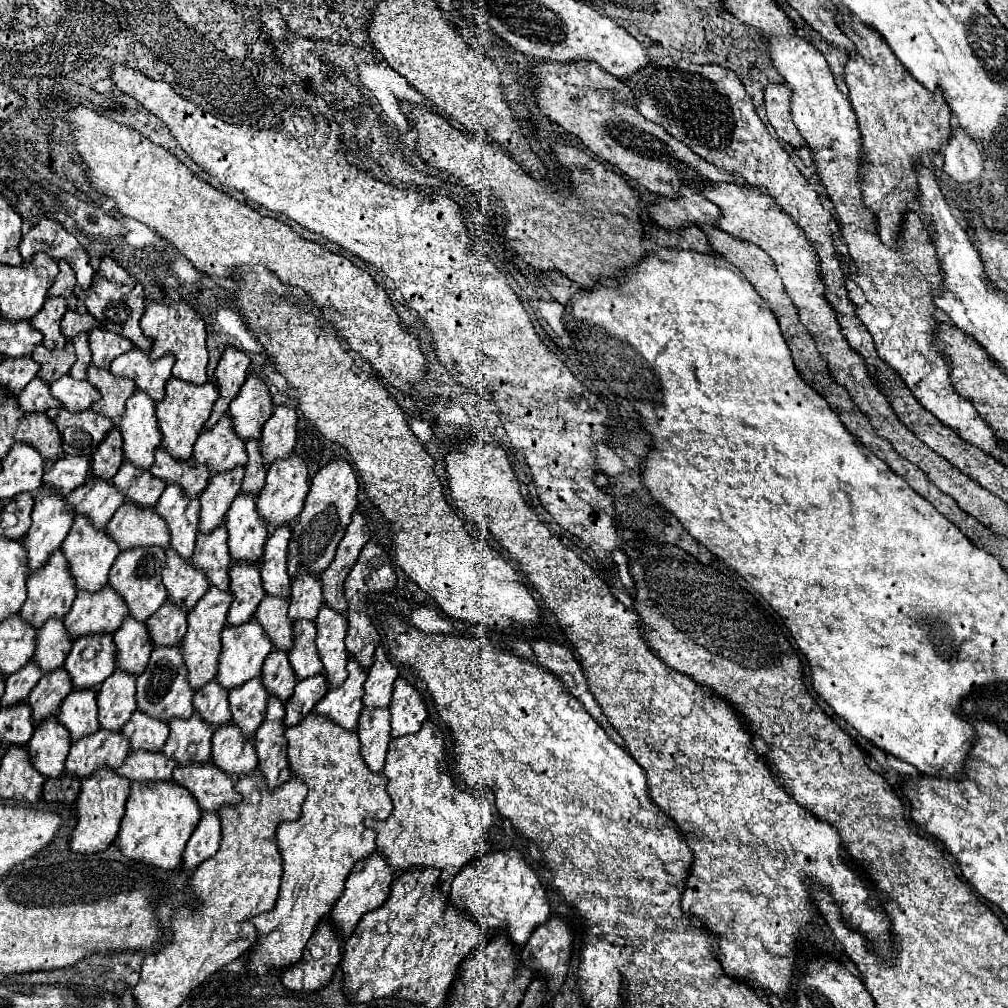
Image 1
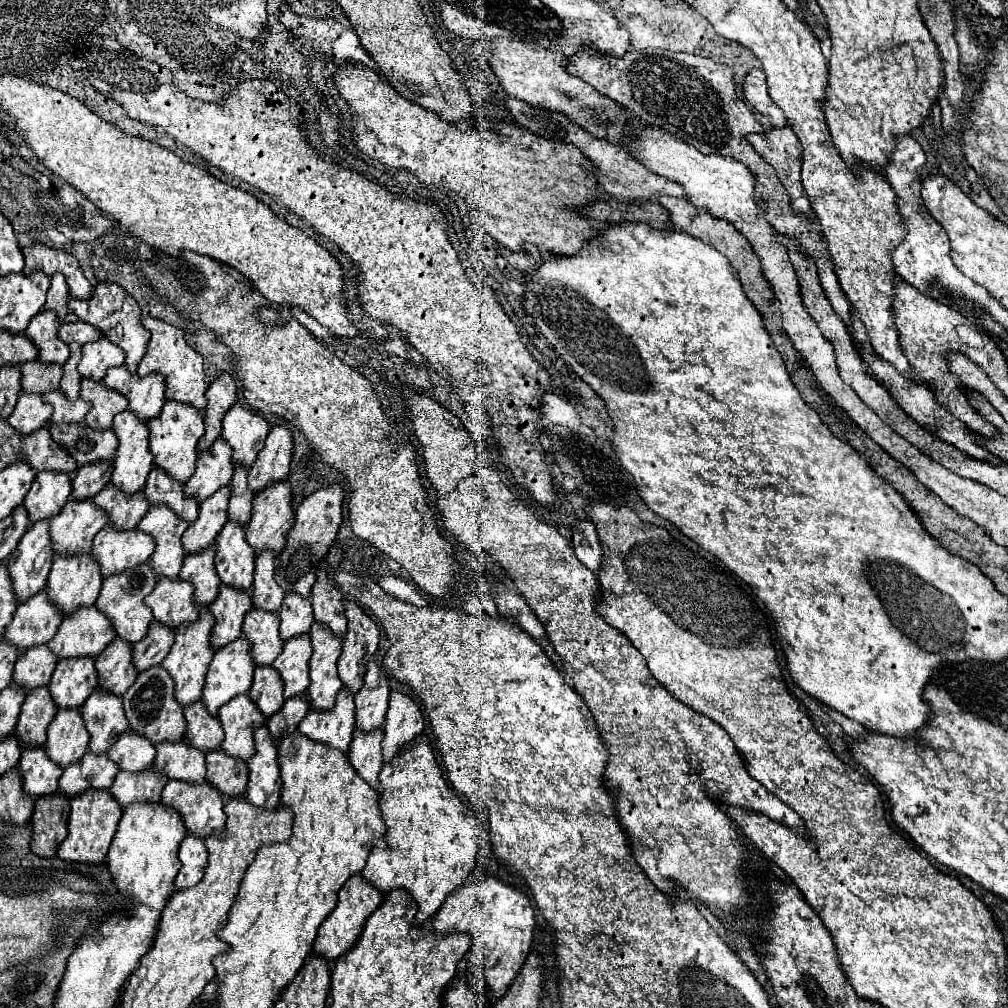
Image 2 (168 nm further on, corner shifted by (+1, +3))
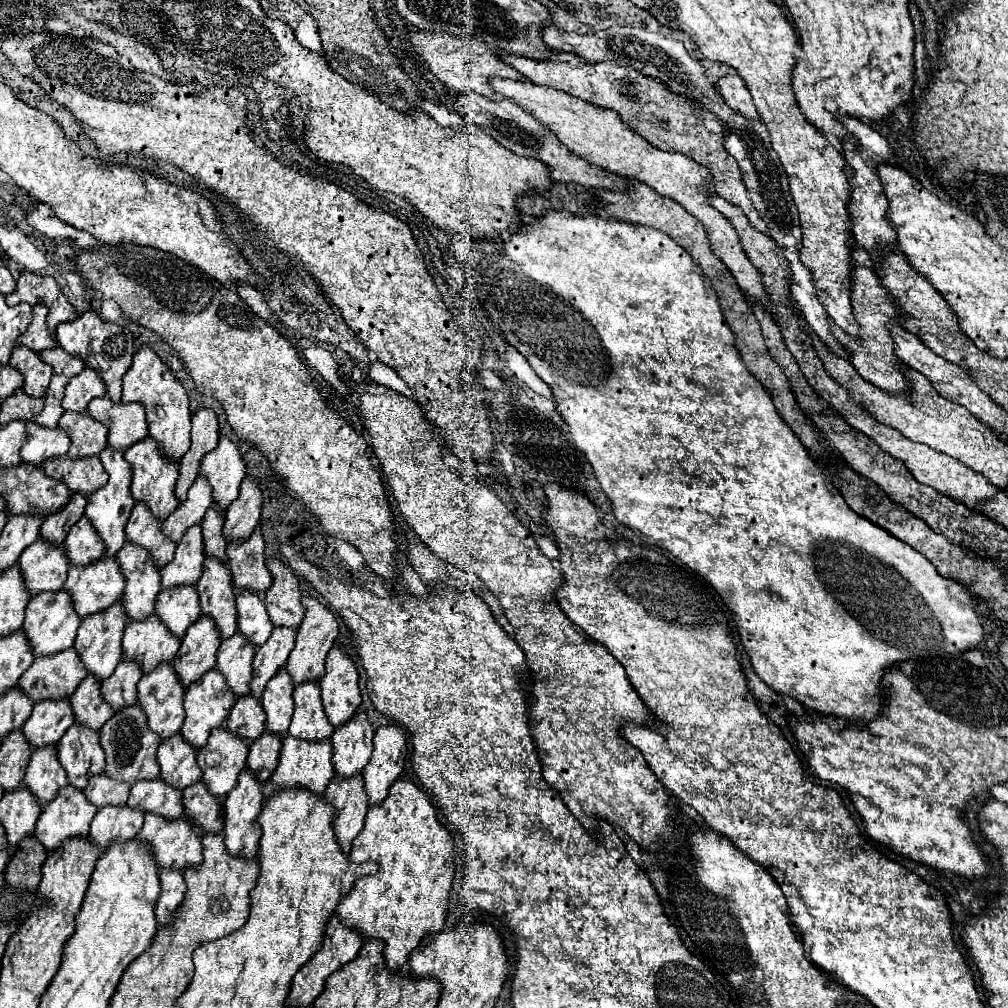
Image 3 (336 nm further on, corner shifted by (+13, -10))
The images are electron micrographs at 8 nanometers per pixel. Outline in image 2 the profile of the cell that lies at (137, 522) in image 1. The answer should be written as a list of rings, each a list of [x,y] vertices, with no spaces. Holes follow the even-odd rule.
[[[104,526],[92,544],[92,556],[102,566],[102,576],[124,572],[136,564],[150,560],[154,554],[154,542],[150,534],[138,528],[116,530],[116,526]]]

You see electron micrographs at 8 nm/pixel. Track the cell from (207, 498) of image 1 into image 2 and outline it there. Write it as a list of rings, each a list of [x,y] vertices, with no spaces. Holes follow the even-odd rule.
[[[224,486],[198,504],[198,520],[188,526],[182,536],[182,544],[188,554],[214,544],[214,538],[228,520],[228,494],[232,494],[232,488]]]

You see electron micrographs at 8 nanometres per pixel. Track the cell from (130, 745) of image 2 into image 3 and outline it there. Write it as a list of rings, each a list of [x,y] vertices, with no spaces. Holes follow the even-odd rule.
[[[102,773],[102,775],[94,775],[90,779],[88,787],[84,789],[84,795],[90,799],[90,803],[94,803],[98,809],[102,809],[106,805],[114,805],[114,807],[126,805],[128,791],[130,791],[128,783],[114,781]]]

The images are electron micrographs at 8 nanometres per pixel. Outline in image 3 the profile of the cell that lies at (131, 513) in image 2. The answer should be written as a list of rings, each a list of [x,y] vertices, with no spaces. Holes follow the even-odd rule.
[[[86,517],[72,525],[68,537],[64,539],[64,555],[70,565],[82,567],[104,557],[104,543]]]

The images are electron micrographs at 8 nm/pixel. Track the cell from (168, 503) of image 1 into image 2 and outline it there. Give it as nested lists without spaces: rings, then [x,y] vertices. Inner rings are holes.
[[[150,506],[148,514],[136,528],[152,534],[152,538],[156,540],[156,552],[150,556],[150,564],[156,568],[156,574],[176,578],[186,556],[182,534],[188,528],[188,522],[172,514],[168,506]]]

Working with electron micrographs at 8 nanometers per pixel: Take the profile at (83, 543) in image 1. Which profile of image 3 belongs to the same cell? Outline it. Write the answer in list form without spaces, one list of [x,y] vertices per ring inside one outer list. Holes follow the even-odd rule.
[[[66,591],[58,593],[40,593],[30,599],[26,607],[26,619],[22,625],[22,633],[26,635],[34,655],[56,655],[60,649],[70,649],[76,639],[76,631],[80,625],[80,617],[76,615],[70,595]]]

